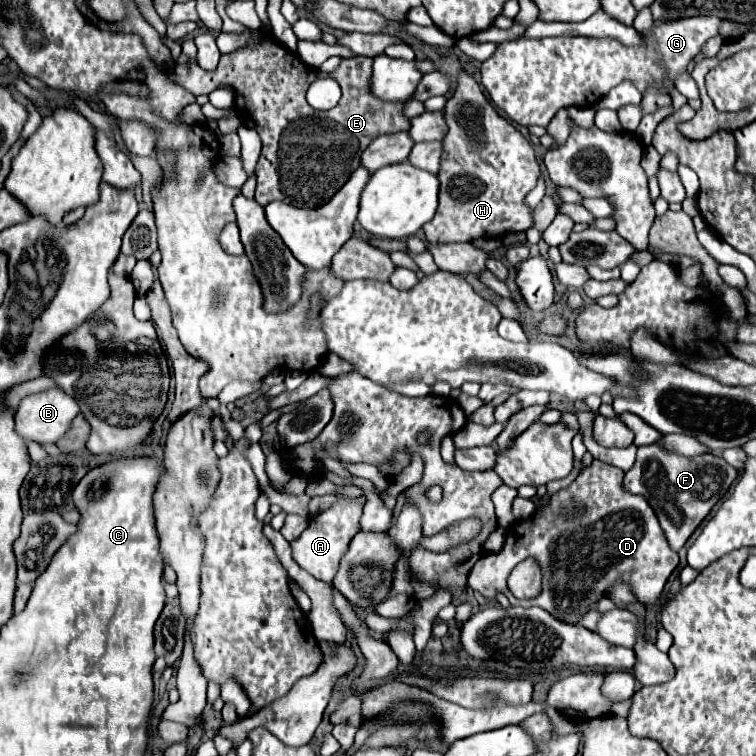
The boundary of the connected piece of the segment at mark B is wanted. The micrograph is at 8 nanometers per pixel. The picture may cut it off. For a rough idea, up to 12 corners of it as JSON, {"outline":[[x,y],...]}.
{"outline":[[59,387],[29,395],[15,431],[35,443],[57,443],[79,415]]}

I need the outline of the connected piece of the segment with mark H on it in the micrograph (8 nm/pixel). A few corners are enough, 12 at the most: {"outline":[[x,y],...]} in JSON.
{"outline":[[459,73],[427,241],[527,231],[531,143]]}

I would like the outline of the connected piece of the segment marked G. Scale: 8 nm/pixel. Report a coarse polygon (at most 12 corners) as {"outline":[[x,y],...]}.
{"outline":[[717,17],[655,21],[645,47],[545,37],[501,43],[481,85],[507,117],[547,127],[615,85],[673,81]]}

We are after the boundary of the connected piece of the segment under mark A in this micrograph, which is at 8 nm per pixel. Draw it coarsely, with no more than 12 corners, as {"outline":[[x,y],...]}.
{"outline":[[347,497],[291,543],[293,559],[331,583],[359,531],[361,507]]}

